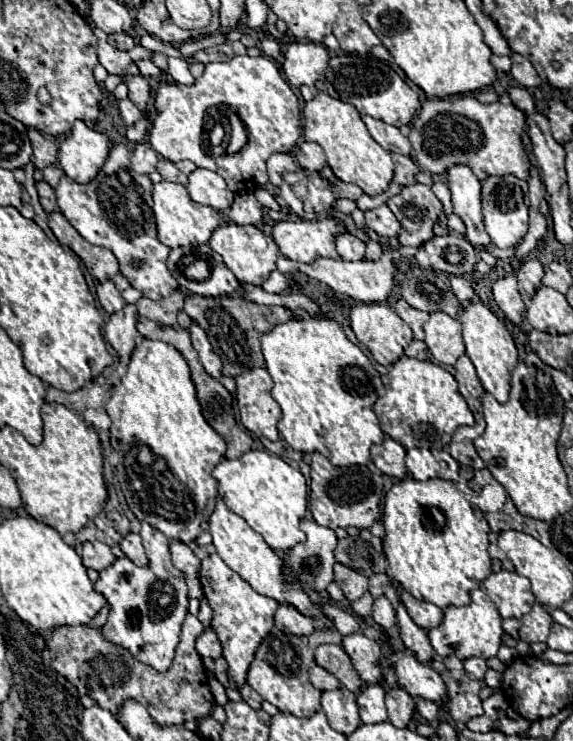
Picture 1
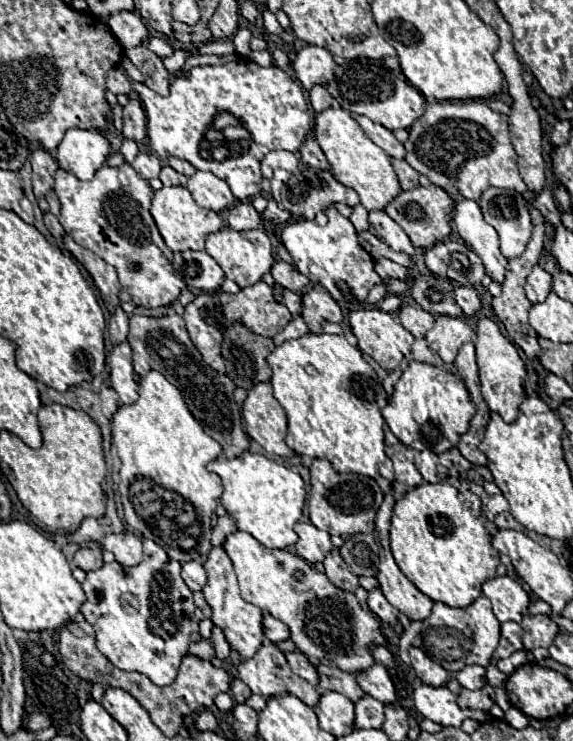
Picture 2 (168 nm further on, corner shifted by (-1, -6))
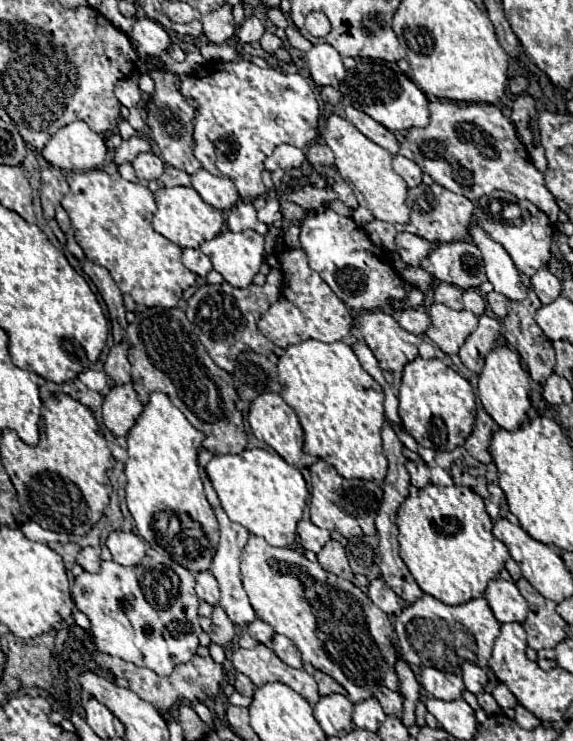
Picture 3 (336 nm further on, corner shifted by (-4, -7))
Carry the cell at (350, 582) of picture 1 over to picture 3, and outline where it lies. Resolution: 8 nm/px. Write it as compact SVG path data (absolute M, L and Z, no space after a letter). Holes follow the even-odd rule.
M336 540L326 542L326 546L316 556L318 556L318 562L324 570L328 570L340 578L352 580L352 570L348 566L348 558L346 558L344 546L340 542L336 542Z

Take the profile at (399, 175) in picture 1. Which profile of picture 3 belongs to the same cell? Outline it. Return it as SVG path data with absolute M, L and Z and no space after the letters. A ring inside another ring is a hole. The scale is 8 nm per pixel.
M398 154L398 156L394 156L392 166L406 180L406 184L410 188L414 188L414 186L418 186L422 182L422 170L420 170L420 166L416 162L412 162L412 160Z

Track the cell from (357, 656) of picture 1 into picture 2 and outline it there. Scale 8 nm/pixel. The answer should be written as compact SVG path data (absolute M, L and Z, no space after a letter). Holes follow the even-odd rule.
M373 663L371 667L363 669L363 671L357 671L355 673L355 679L359 683L359 687L379 699L381 703L393 703L393 699L397 699L397 693L395 693L395 683L389 675L389 671L381 665L381 663Z

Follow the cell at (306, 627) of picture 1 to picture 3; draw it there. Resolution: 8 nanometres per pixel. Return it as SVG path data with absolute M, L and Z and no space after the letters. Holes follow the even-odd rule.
M256 618L254 622L250 622L250 626L246 626L246 632L248 632L254 640L258 640L258 642L262 642L262 644L266 644L266 640L270 640L270 638L274 636L274 630L272 630L266 622L262 622L260 618Z

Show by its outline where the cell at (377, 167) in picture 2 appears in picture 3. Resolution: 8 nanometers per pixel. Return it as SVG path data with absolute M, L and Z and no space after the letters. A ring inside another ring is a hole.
M332 114L326 124L324 140L330 146L330 150L336 156L336 168L344 180L348 180L350 188L354 190L358 204L368 208L374 218L384 222L398 222L406 224L410 218L410 208L406 204L408 198L408 186L402 182L402 176L398 176L392 170L392 154L388 150L382 150L382 146L370 142L352 122L346 122L346 118Z

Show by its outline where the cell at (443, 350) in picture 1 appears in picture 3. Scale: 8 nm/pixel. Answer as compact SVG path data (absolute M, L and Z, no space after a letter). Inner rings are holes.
M434 302L430 306L432 324L426 330L426 336L438 344L444 354L458 354L464 340L476 330L478 316L468 310L450 310L444 304Z

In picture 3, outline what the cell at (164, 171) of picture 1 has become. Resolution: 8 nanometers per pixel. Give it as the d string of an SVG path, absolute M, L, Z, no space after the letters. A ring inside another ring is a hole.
M166 166L164 174L158 178L158 184L162 188L166 188L166 186L190 186L190 176L184 170L178 170L174 166Z

